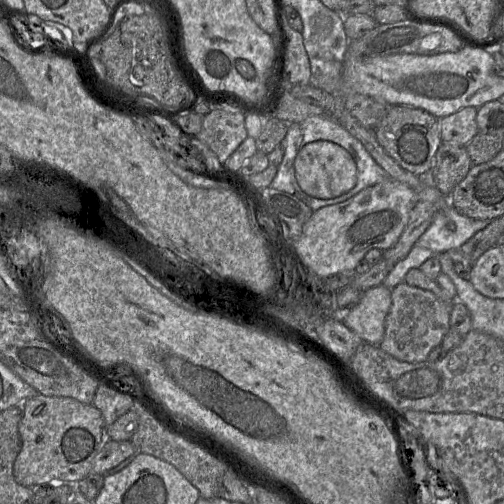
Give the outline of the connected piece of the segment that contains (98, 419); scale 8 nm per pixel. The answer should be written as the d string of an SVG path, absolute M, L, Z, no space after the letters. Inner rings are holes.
M37 394L23 403L18 432L21 449L13 464L13 476L18 484L30 489L55 483L75 485L90 474L96 455L105 442L111 440L106 438L105 423L101 412L92 404L84 404L70 397L42 394Z

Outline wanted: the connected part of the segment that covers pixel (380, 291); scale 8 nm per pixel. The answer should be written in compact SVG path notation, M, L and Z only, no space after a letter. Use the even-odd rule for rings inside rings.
M379 285L363 292L343 323L364 343L379 346L385 334L385 319L391 306L391 288Z

